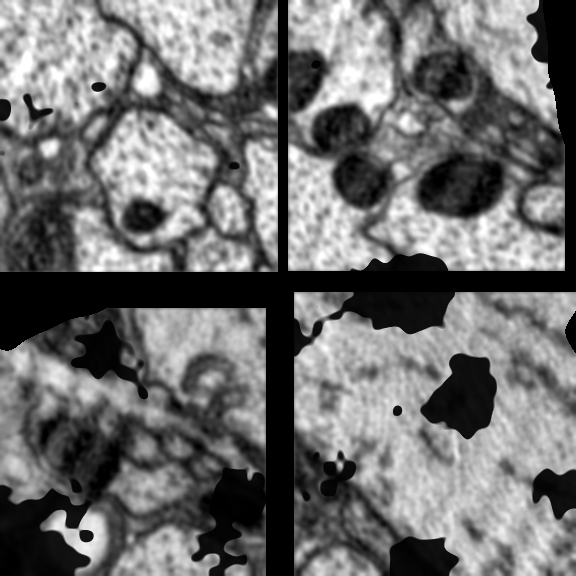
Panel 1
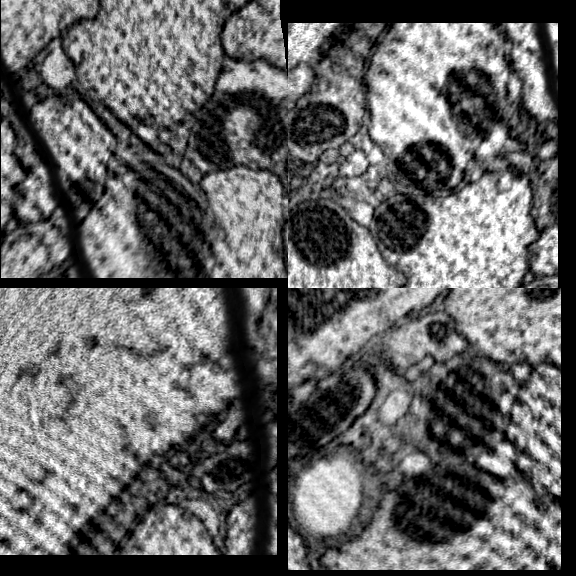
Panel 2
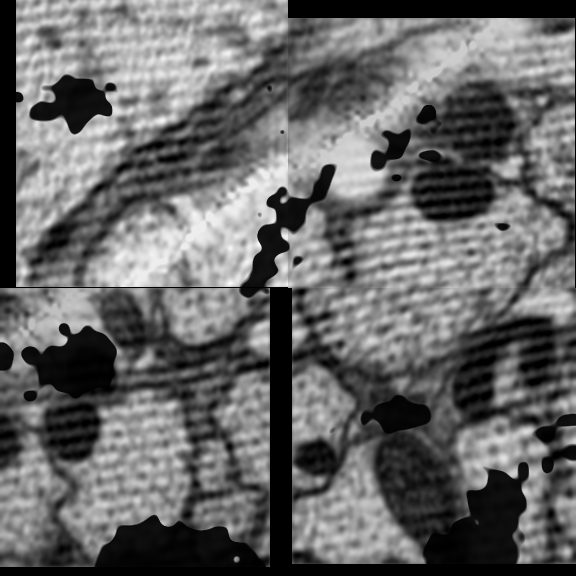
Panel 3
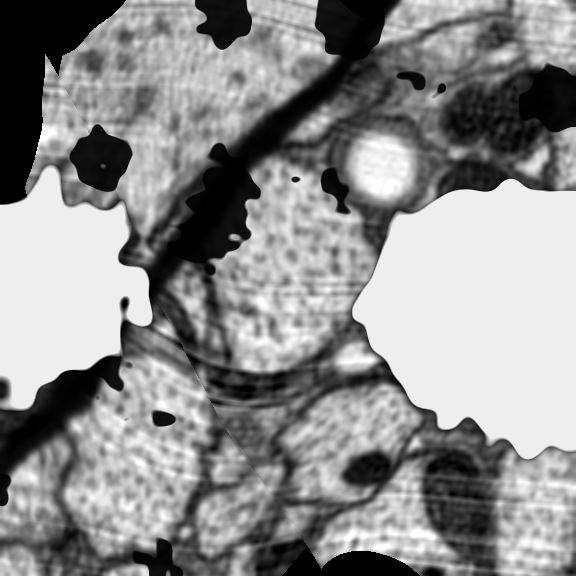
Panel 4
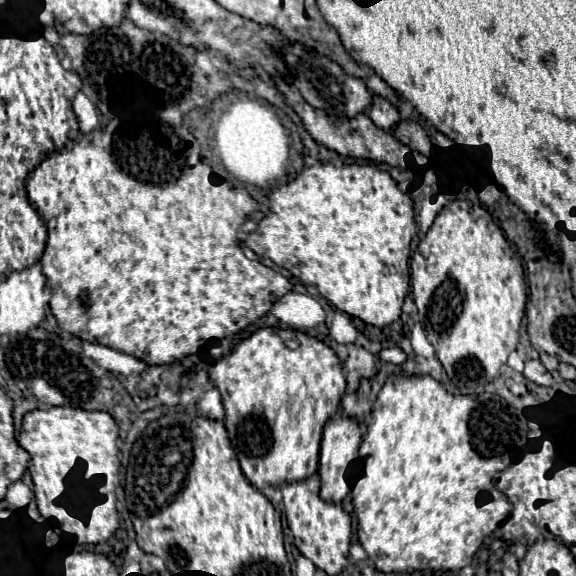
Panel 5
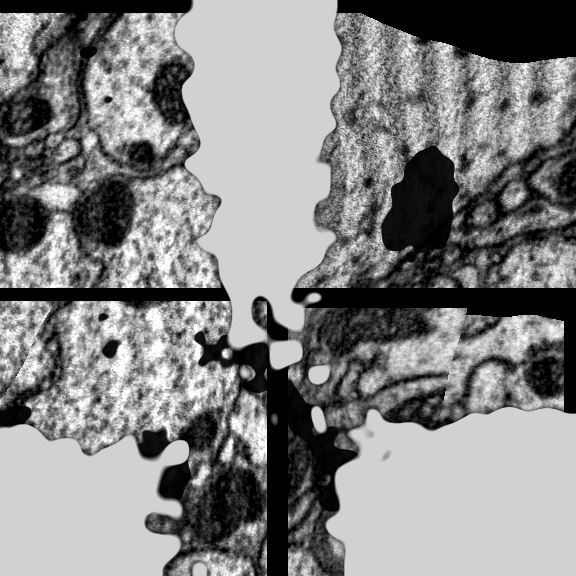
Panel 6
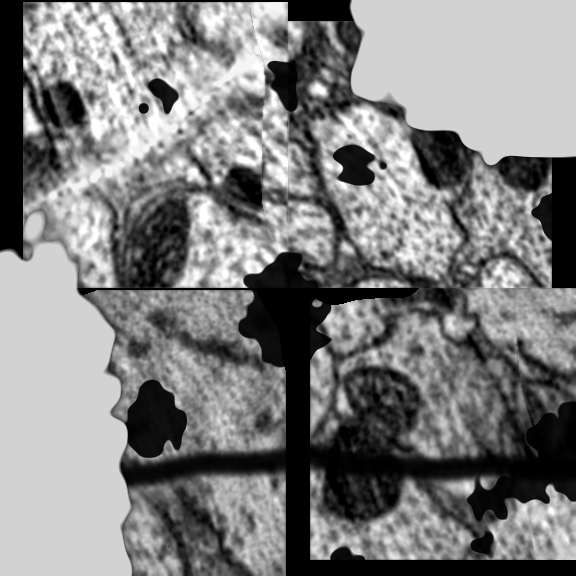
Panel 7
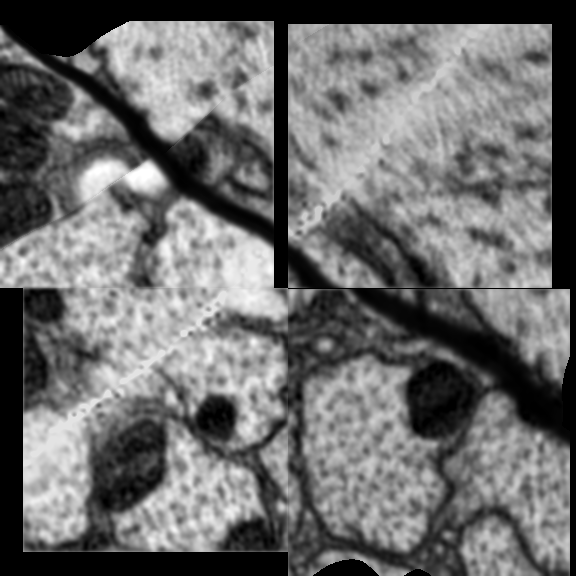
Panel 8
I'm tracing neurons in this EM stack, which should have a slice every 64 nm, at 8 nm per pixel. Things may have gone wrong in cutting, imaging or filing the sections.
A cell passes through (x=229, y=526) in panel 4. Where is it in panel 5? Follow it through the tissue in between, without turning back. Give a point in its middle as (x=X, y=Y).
(x=323, y=535)

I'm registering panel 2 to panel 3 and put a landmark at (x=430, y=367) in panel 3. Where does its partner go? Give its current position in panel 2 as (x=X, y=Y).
(x=171, y=125)

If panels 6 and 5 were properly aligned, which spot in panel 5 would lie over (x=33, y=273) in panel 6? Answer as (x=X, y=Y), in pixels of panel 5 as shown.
(x=567, y=482)

